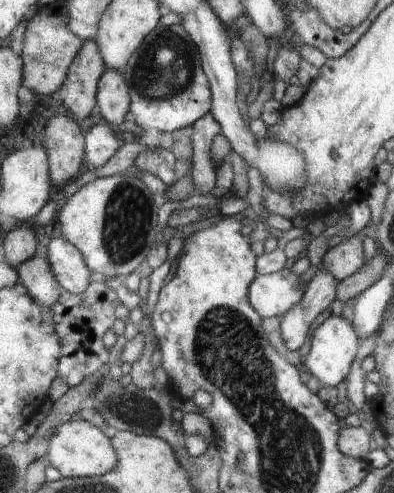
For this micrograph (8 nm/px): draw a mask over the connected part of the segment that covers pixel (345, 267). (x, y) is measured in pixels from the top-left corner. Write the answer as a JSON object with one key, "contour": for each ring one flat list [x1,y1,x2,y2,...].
{"contour":[[357,235,349,237,333,248,328,248,323,257,323,269,341,282,355,274,363,265,362,241]]}

